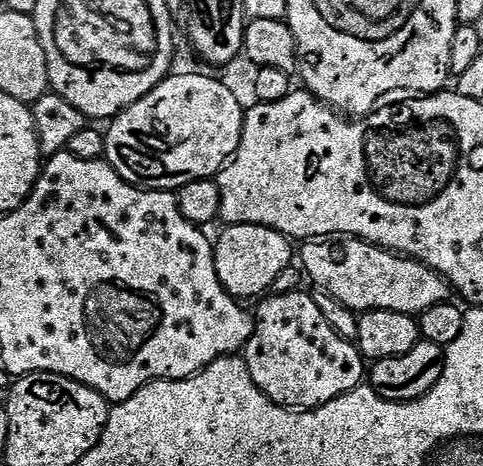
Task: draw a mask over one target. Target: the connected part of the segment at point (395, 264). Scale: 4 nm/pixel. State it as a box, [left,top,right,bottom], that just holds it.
[302,237,449,316]

